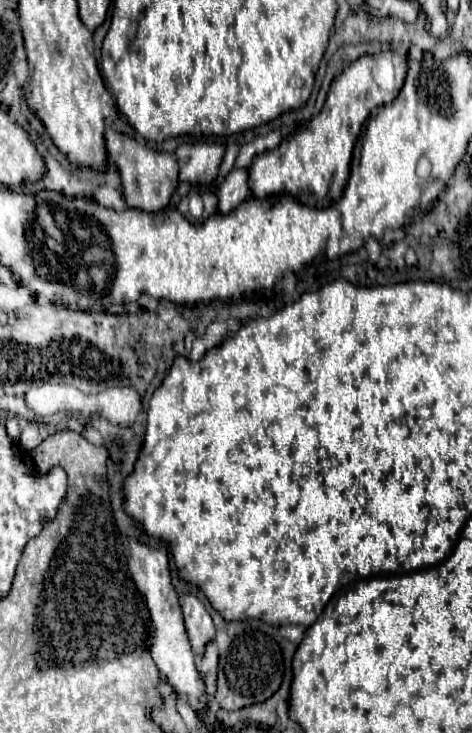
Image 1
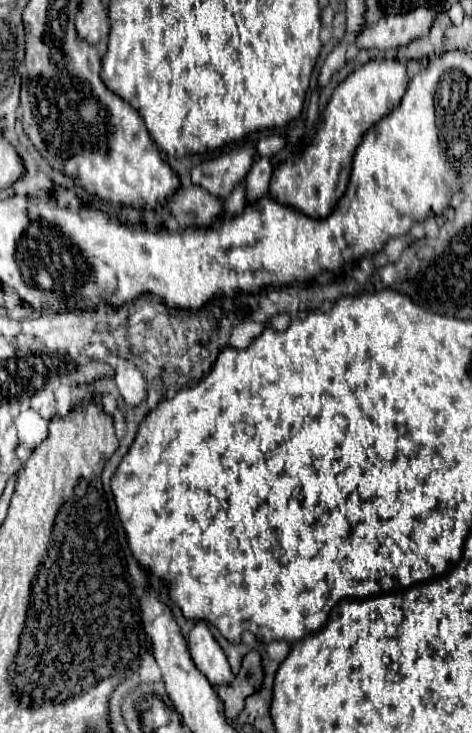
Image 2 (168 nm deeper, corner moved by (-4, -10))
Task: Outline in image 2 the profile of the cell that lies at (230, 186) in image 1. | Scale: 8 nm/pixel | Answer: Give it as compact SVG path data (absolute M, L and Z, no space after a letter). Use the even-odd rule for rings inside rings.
M262 156L262 158L256 160L256 164L252 166L252 170L250 170L248 178L246 178L248 202L254 202L254 200L268 194L272 170L274 170L274 160L270 156Z

